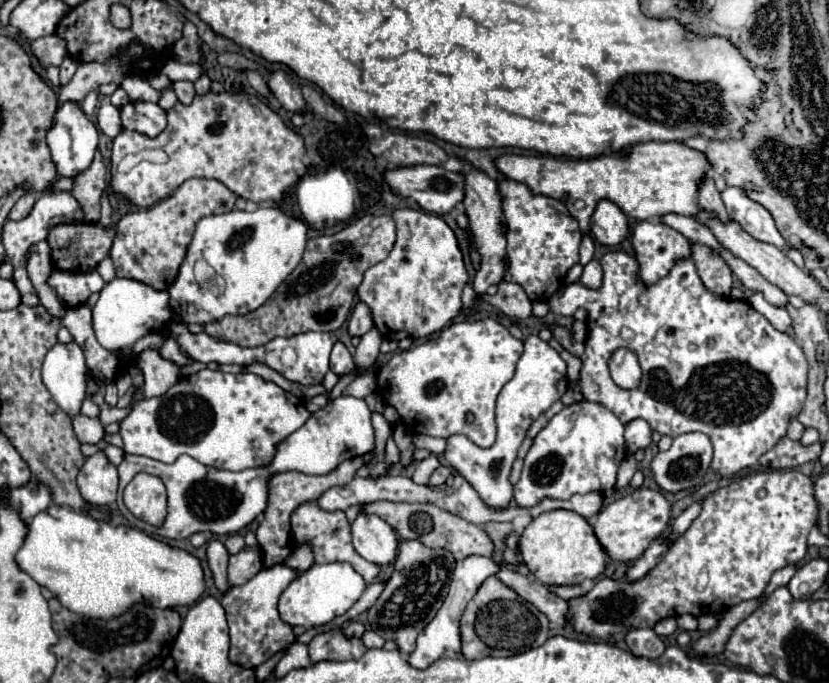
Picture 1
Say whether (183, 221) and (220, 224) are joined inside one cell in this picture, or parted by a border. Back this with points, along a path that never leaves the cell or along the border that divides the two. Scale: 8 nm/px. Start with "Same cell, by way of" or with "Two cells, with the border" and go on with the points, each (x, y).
Two cells, with the border (168, 291), (179, 274), (181, 263), (186, 255), (186, 248), (189, 246), (198, 220), (209, 215), (229, 213), (229, 211), (235, 208)

